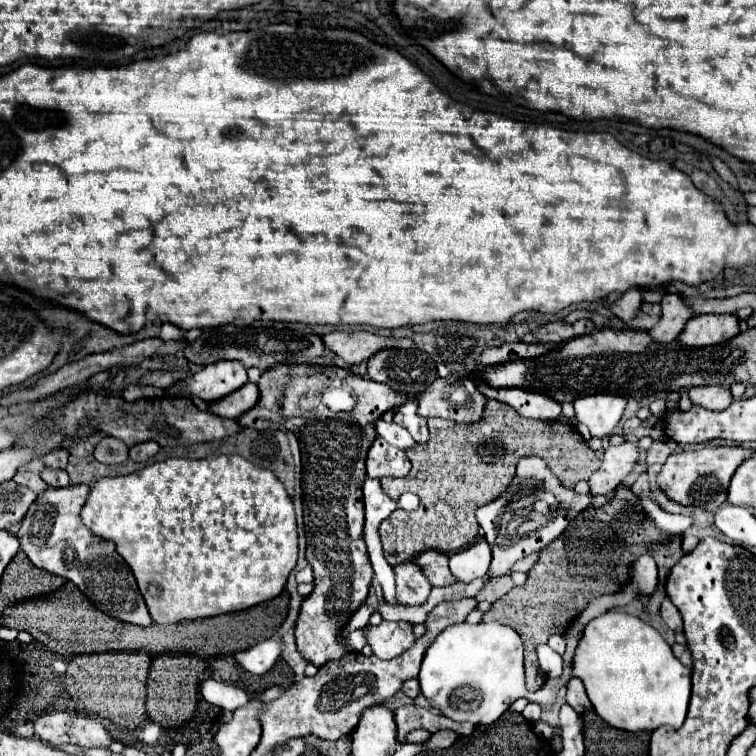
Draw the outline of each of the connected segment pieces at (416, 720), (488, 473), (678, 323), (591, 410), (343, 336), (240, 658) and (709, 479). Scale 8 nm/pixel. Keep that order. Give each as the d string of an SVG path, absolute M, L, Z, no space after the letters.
M408 704L408 706L402 706L394 712L394 718L396 718L396 726L398 726L398 740L404 742L406 734L416 730L416 728L424 728L428 732L436 732L436 730L442 730L442 728L448 728L448 730L454 730L458 736L470 736L474 726L472 724L458 724L458 722L452 722L450 718L446 716L440 716L440 714L434 714L432 710L428 708L422 708L422 706L416 706L416 704Z
M486 400L486 416L478 424L454 424L450 420L442 418L428 418L428 430L430 440L424 444L414 444L414 448L406 450L408 460L412 462L412 470L404 478L382 478L382 490L392 498L398 500L402 492L414 492L420 498L420 508L414 512L394 510L386 520L380 524L380 538L384 548L384 558L390 566L404 564L414 560L424 550L440 550L448 552L446 546L454 546L454 550L460 550L464 546L472 546L474 538L478 536L480 524L476 520L476 510L484 504L490 504L498 496L502 496L508 486L514 480L514 468L520 458L524 456L540 456L554 476L562 482L566 488L574 488L576 482L588 480L594 470L600 468L600 458L596 452L582 440L582 436L576 432L574 426L562 424L562 422L542 422L542 420L530 420L522 418L510 408L508 404L502 404L498 400Z
M664 294L660 306L662 306L662 318L654 328L648 330L648 334L652 340L668 344L678 338L684 324L692 316L692 310L684 304L684 298L678 294Z
M584 396L574 400L576 420L586 424L592 436L610 436L624 414L626 400L618 396Z
M328 332L322 336L322 342L328 350L332 350L338 358L346 364L360 364L368 360L372 354L384 348L415 348L414 341L410 338L382 338L370 332Z
M264 640L260 644L256 644L254 648L246 650L246 652L238 652L234 658L236 662L252 672L252 674L266 674L274 664L276 660L284 654L284 642L282 640Z
M706 446L702 450L674 452L668 456L666 464L662 466L656 484L672 502L680 506L696 506L714 512L726 502L728 484L734 470L750 454L752 450L746 450L742 446Z

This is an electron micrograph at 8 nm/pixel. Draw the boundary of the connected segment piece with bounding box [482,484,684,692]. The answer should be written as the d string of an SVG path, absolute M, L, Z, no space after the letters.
M618 486L614 498L598 508L582 510L562 532L562 536L550 542L540 560L528 572L528 580L522 588L512 588L504 598L496 600L482 622L500 622L514 628L524 642L524 666L526 666L526 688L536 692L546 676L536 660L536 642L546 642L552 634L564 634L576 616L594 600L604 594L620 592L628 582L628 570L638 556L650 554L658 562L660 580L666 580L670 568L682 558L682 538L666 538L660 534L638 498L626 488Z

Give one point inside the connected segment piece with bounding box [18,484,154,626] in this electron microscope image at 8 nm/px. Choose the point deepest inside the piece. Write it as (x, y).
(52, 535)

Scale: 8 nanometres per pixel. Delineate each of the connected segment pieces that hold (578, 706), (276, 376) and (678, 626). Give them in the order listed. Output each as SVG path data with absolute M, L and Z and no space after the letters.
M572 678L572 680L568 682L566 700L568 700L568 704L570 704L574 710L578 710L580 714L582 714L584 710L590 710L590 708L592 708L592 704L590 704L590 700L588 700L588 696L586 696L586 690L584 690L584 684L582 684L580 678Z
M280 364L280 366L274 366L270 370L266 370L262 374L262 378L258 380L258 386L262 388L262 400L258 400L258 404L242 414L238 418L238 422L244 426L244 428L254 428L254 430L264 430L264 428L286 428L290 432L294 432L296 436L302 438L302 444L306 444L306 456L302 456L302 492L304 492L304 526L306 526L306 540L308 540L308 548L306 548L306 560L310 562L310 566L314 568L314 590L310 596L304 598L302 602L302 608L300 608L300 616L298 616L298 624L296 624L296 644L298 644L298 652L302 654L302 658L310 664L314 664L316 668L320 668L322 664L330 662L330 660L338 660L342 656L346 656L350 650L344 646L344 636L342 636L342 630L346 628L348 620L352 618L352 614L364 604L366 596L368 596L368 588L370 588L370 582L372 582L372 566L370 566L370 560L368 560L368 552L366 552L366 544L364 544L364 536L362 536L362 528L364 528L364 504L362 504L362 484L366 480L366 454L368 454L368 448L372 446L372 442L376 440L376 428L374 428L374 422L388 410L394 410L398 408L402 402L408 402L412 398L400 394L400 392L394 392L388 384L382 384L382 382L374 382L370 378L360 378L356 374L352 374L348 368L338 368L338 366L320 366L320 364Z
M668 598L662 602L660 616L662 616L662 620L668 624L668 628L672 628L674 632L680 632L680 630L682 630L682 618L680 618L680 612L678 612L678 608L676 608Z

